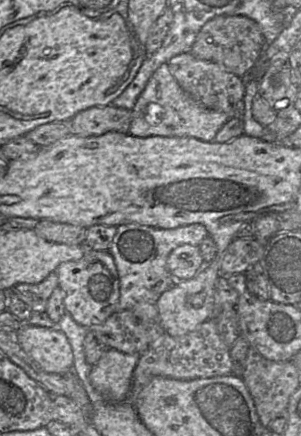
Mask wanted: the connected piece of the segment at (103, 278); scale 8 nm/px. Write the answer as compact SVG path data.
M87 249L84 256L76 261L67 261L58 265L55 270L58 286L64 292L65 311L74 321L84 327L103 323L117 311L120 298L119 276L109 251Z

